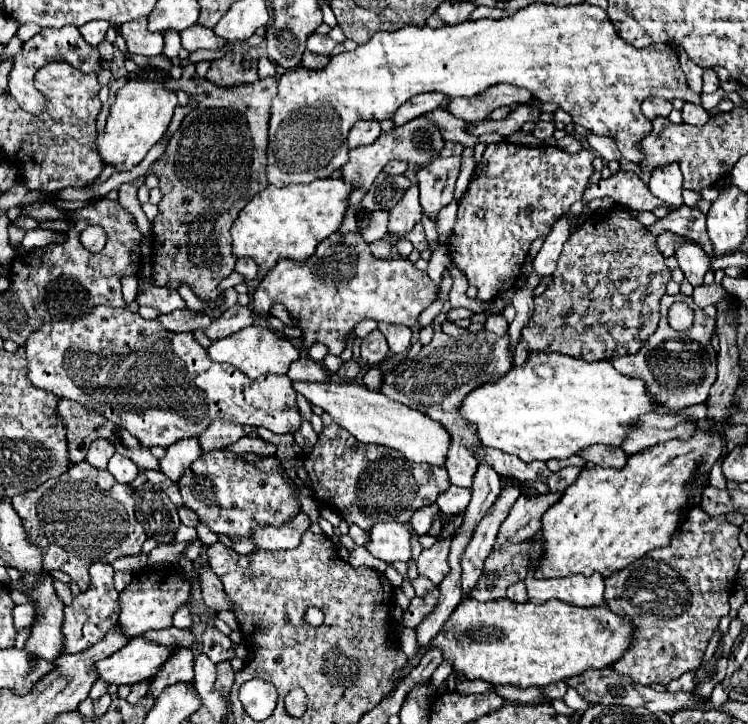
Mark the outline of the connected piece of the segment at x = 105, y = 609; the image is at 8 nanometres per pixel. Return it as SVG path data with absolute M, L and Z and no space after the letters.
M95 562L91 566L91 586L81 592L71 606L65 606L65 622L63 622L63 634L65 634L65 648L67 654L77 654L81 650L91 648L99 640L105 638L105 634L115 626L115 618L119 618L119 602L117 602L117 590L114 587L114 569L109 564Z

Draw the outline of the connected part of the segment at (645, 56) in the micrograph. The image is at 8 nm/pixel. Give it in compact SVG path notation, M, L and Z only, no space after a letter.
M535 2L513 16L499 20L467 20L437 30L427 26L407 26L395 32L375 32L367 44L357 46L353 52L331 56L325 68L313 70L299 66L283 72L269 120L267 178L275 186L287 186L293 182L309 184L317 178L327 178L347 162L347 134L357 120L391 120L399 106L415 94L441 92L449 98L475 96L499 82L527 88L539 102L555 102L561 110L571 114L573 124L589 128L593 134L613 138L623 158L631 162L643 160L643 154L635 144L651 130L651 122L645 120L639 108L647 96L663 96L665 100L683 98L701 104L701 96L689 88L679 58L671 46L665 44L665 48L643 50L631 46L617 34L607 12L599 6L583 2L561 8Z

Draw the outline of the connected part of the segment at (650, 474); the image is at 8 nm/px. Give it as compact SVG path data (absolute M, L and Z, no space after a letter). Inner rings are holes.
M697 430L689 440L669 440L665 444L657 444L643 452L629 456L629 462L621 470L613 468L585 468L575 484L567 488L561 500L551 506L541 518L539 538L543 540L543 556L535 568L535 578L555 578L555 576L571 576L571 574L601 574L609 578L611 574L623 570L623 566L631 564L635 558L647 554L647 550L667 546L675 528L681 526L681 510L689 506L689 492L685 490L685 482L693 476L695 468L701 466L703 472L709 472L721 454L721 436L719 432Z

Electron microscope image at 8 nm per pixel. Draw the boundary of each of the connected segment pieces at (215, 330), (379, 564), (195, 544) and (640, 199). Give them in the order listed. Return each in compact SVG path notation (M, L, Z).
M233 306L233 308L225 310L217 320L211 322L211 326L207 328L207 338L215 340L215 338L231 336L237 330L251 326L253 320L255 320L253 310L249 310L247 306Z
M348 534L341 535L340 542L349 549L348 563L353 567L367 566L380 572L388 567L386 562L375 558L365 547L356 545Z
M199 538L187 542L187 548L185 548L185 552L183 552L183 558L187 558L187 560L197 560L197 558L201 556L201 546L203 546L203 542L201 542Z
M619 170L617 174L611 174L607 180L599 180L597 184L587 188L587 194L583 194L585 202L593 198L613 198L617 204L627 206L631 210L653 210L657 206L667 206L665 202L659 202L651 194L651 190L641 182L641 178L635 172L623 172Z

